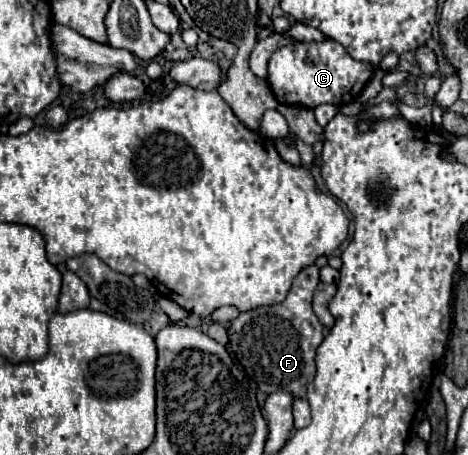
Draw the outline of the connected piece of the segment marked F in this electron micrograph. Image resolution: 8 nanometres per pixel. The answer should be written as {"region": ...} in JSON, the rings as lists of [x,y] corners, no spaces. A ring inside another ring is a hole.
{"region":[[[306,267],[294,279],[290,293],[280,305],[250,313],[240,313],[238,319],[232,321],[230,333],[230,349],[236,359],[242,363],[246,373],[258,383],[264,393],[274,391],[290,391],[296,397],[306,395],[306,385],[314,379],[314,351],[322,343],[322,323],[312,311],[312,293],[318,285],[318,267]]]}

